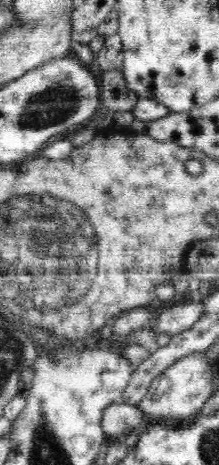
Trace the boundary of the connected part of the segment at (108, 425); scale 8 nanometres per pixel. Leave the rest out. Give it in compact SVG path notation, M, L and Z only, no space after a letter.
M114 402L106 408L102 419L103 428L108 437L124 438L136 425L146 423L143 411L138 406L126 402Z

